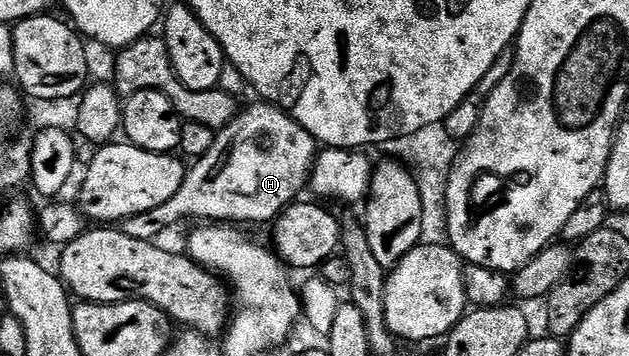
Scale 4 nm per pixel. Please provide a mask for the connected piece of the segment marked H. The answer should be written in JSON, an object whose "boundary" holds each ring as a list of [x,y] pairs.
{"boundary":[[[258,101],[215,134],[212,147],[195,160],[182,181],[180,191],[147,213],[120,222],[124,235],[154,241],[181,217],[196,217],[214,223],[273,222],[287,205],[293,204],[307,188],[318,143],[289,113],[269,102]]]}

